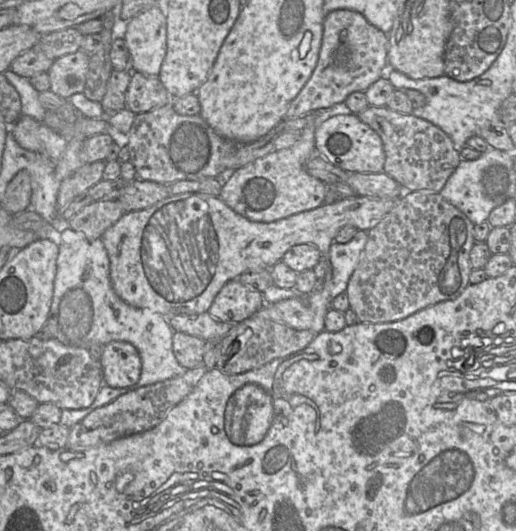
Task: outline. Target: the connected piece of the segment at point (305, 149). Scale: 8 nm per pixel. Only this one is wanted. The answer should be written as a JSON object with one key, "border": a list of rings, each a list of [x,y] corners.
{"border":[[[317,115],[301,131],[300,139],[290,148],[272,151],[266,156],[229,173],[223,179],[220,198],[239,215],[253,222],[270,223],[324,204],[327,184],[311,176],[306,163],[315,154]]]}

